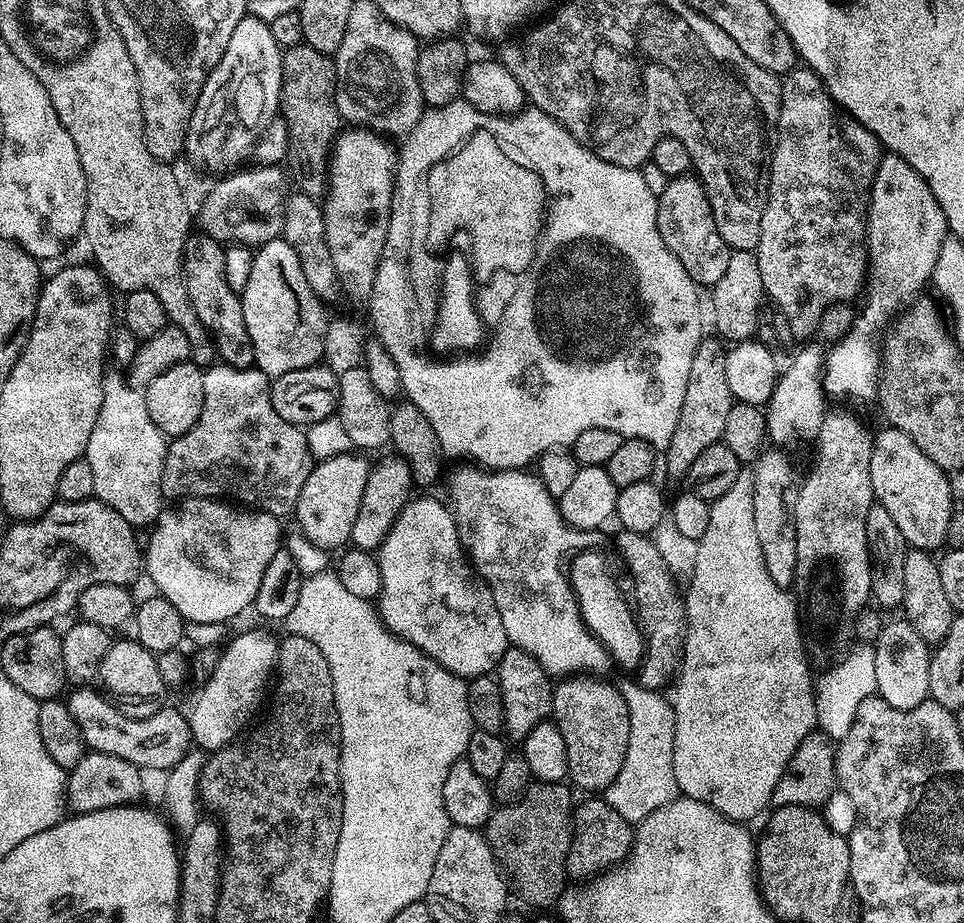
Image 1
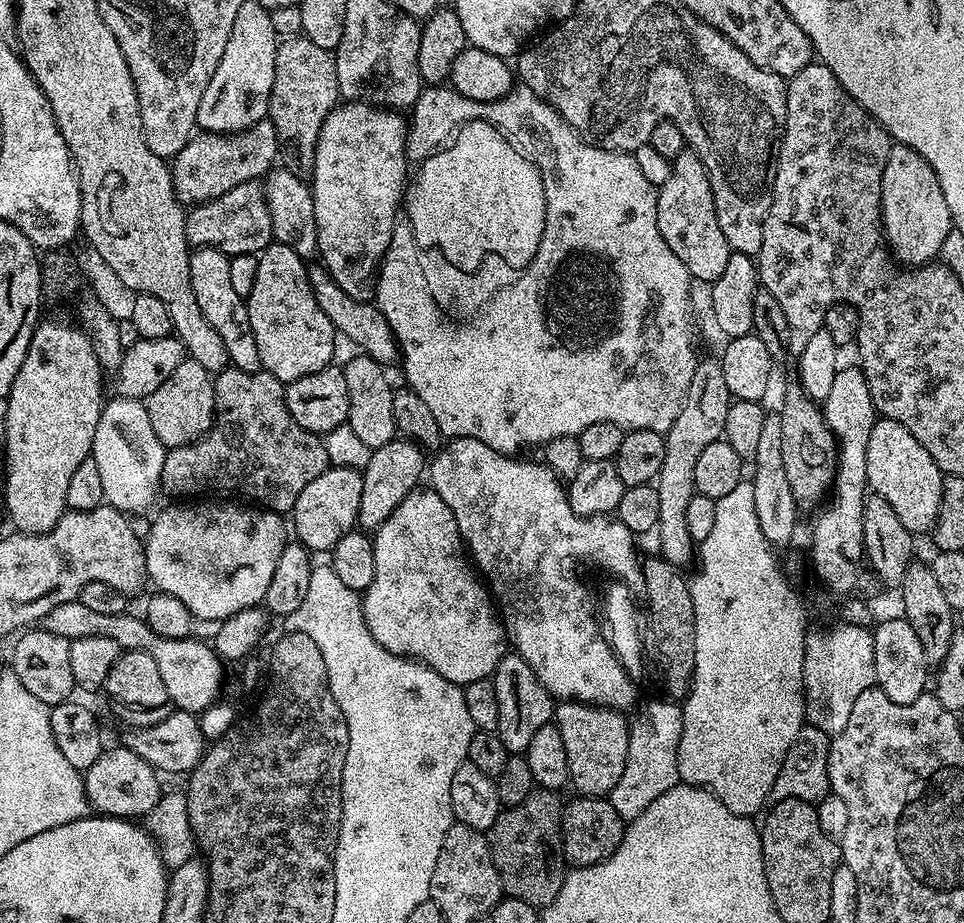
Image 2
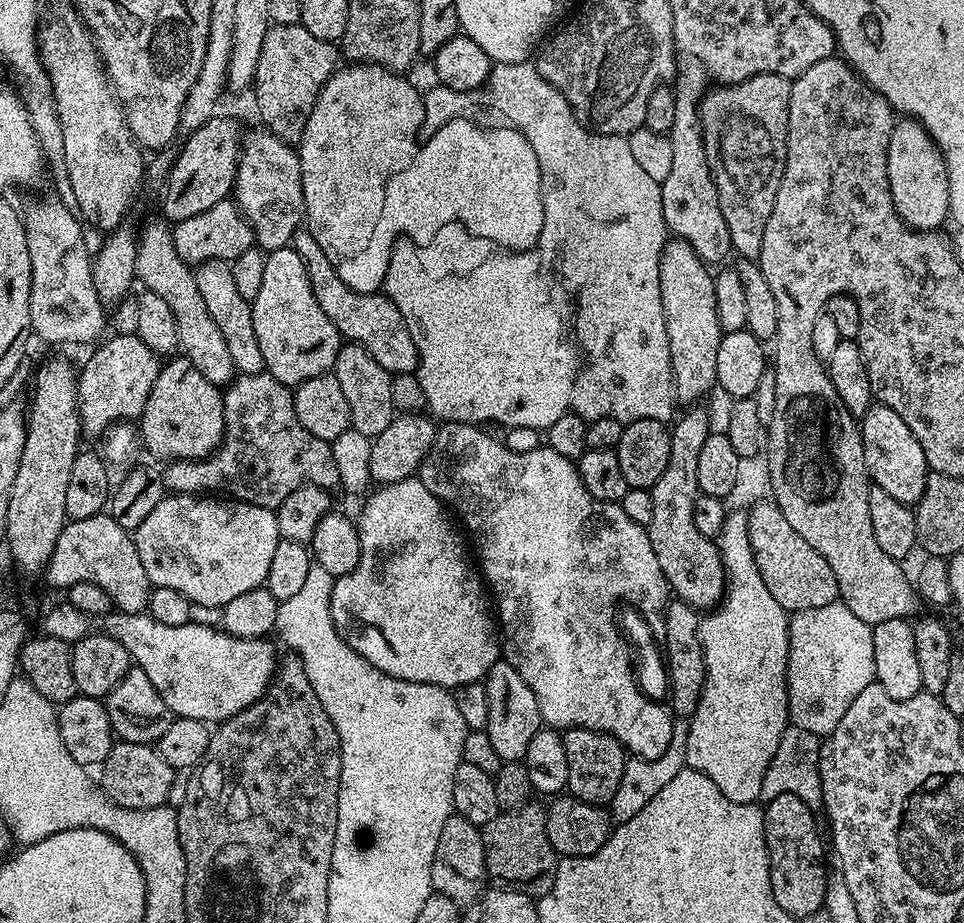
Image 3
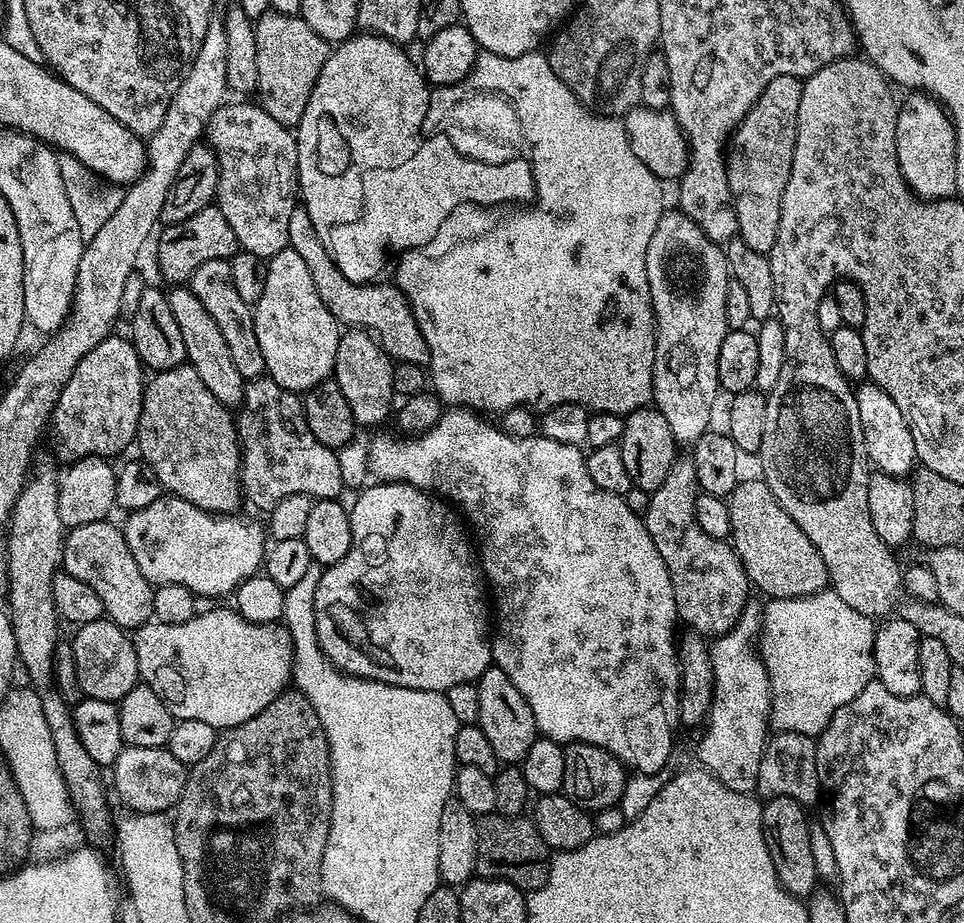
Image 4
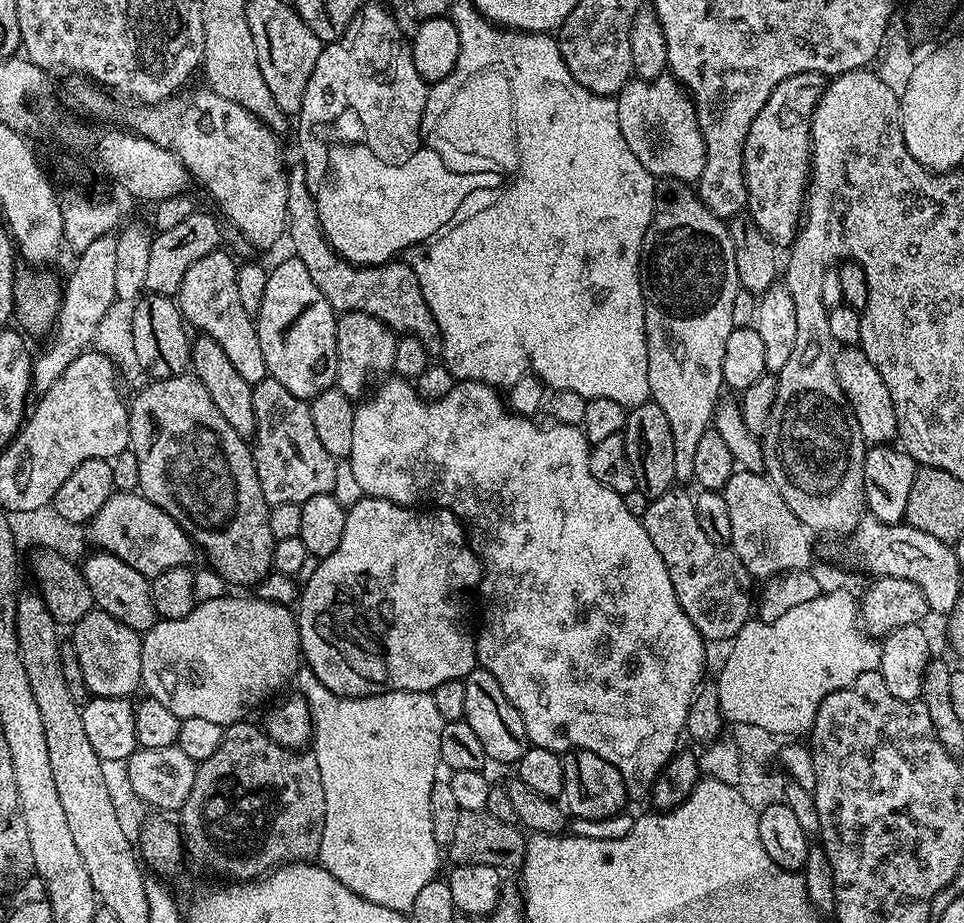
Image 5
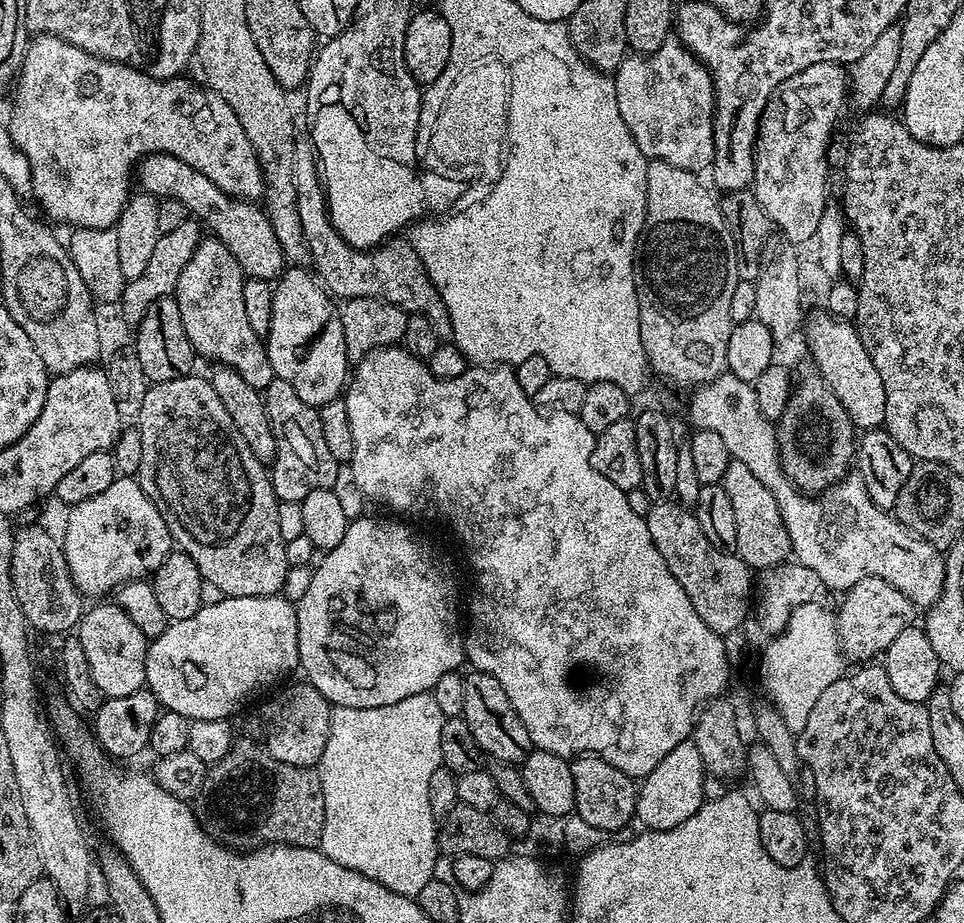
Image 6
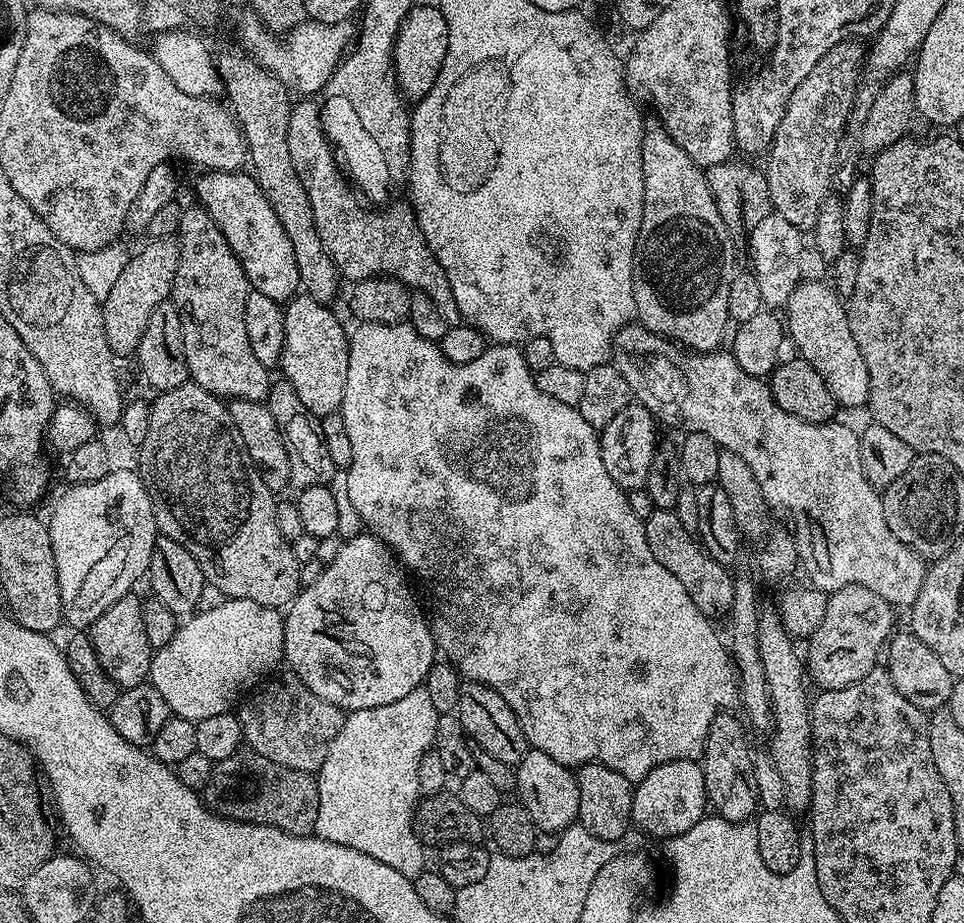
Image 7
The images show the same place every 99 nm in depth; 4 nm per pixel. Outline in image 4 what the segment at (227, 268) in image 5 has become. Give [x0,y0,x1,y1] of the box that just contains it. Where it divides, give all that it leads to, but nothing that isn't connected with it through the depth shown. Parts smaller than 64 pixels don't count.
[190,259,265,381]

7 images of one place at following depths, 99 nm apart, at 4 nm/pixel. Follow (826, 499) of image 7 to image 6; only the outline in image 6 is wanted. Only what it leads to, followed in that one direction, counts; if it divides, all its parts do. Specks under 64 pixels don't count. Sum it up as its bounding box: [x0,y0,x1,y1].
[688,374,945,610]

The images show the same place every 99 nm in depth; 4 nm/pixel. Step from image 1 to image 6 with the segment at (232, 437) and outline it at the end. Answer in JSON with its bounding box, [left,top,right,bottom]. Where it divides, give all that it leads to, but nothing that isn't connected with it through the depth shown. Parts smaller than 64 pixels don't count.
[262,378,341,504]

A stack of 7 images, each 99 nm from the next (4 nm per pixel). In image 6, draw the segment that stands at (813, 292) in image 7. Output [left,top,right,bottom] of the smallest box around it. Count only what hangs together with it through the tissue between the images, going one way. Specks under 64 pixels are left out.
[802,310,886,430]

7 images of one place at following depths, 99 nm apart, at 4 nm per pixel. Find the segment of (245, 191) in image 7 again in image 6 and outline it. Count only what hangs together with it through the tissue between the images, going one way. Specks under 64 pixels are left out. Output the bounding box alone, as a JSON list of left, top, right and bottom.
[135,152,286,281]

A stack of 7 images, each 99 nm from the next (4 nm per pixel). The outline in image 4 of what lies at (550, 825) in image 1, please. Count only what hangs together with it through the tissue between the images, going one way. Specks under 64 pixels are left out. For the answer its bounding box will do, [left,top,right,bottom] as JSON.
[476,814,550,890]

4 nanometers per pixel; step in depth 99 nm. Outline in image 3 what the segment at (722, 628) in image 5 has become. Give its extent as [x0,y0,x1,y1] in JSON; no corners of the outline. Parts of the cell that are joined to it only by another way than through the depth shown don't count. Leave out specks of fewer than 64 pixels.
[648,406,726,610]

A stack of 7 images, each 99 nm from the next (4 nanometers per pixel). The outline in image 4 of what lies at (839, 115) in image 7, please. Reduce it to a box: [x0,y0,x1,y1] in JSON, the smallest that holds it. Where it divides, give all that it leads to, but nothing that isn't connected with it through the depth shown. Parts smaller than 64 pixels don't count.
[728,76,802,254]

